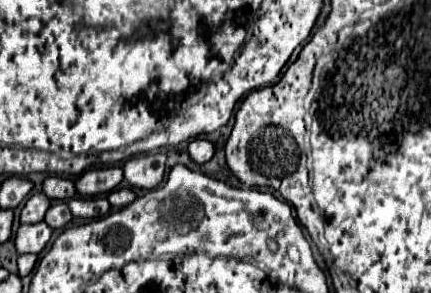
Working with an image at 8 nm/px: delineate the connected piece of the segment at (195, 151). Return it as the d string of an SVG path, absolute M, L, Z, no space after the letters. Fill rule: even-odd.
M192 140L192 142L188 144L188 154L190 154L190 158L192 158L194 162L204 164L204 162L208 162L208 160L212 158L214 146L212 146L208 140Z

